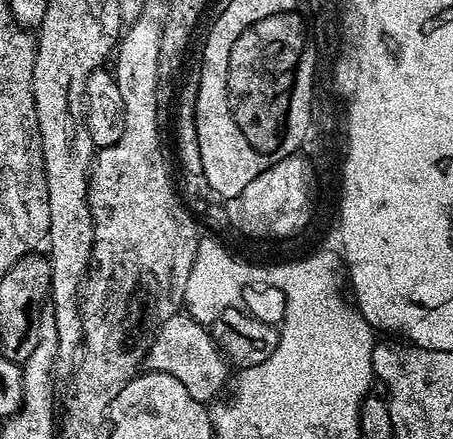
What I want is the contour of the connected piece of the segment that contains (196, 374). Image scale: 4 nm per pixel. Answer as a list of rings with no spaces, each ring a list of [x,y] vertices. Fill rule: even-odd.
[[[189,314],[170,316],[158,327],[158,333],[154,335],[154,341],[150,343],[150,348],[146,351],[144,364],[151,372],[172,374],[172,378],[176,378],[184,385],[184,390],[192,394],[192,398],[203,402],[210,402],[210,399],[228,384],[228,381],[226,382],[226,368],[228,369],[226,357],[214,344],[207,325],[199,324]]]

